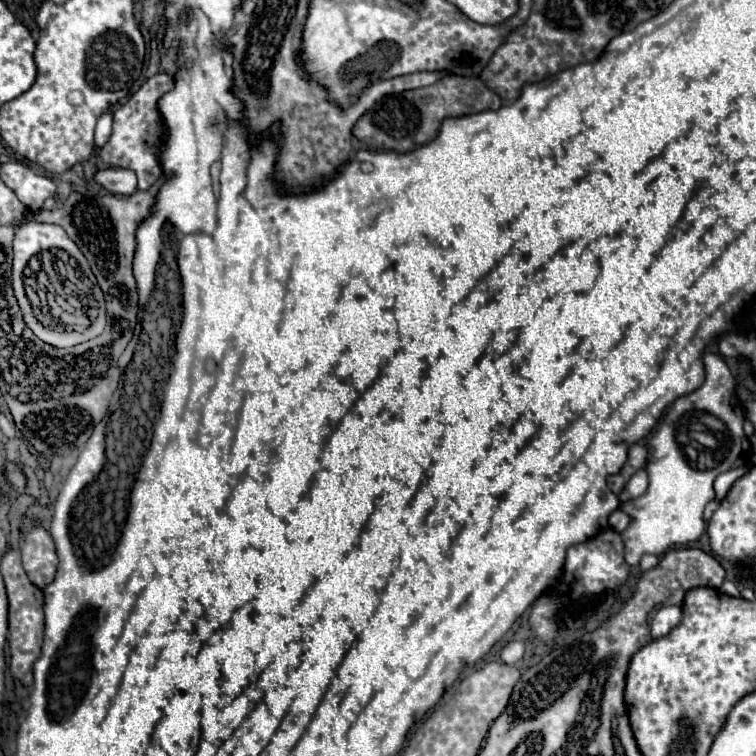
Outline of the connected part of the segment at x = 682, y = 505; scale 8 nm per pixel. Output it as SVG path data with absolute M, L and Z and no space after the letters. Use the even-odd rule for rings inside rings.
M713 352L703 354L703 364L705 364L705 382L695 392L675 400L669 412L665 414L665 424L673 428L673 444L658 444L655 436L653 441L655 448L651 448L650 445L647 468L645 468L649 474L647 492L637 500L621 504L621 510L631 518L627 530L621 532L623 544L625 544L625 560L631 566L639 566L639 560L643 554L659 556L673 546L697 540L705 532L703 508L709 500L715 498L715 488L713 488L715 478L731 468L739 468L747 464L751 458L751 444L743 432L743 420L745 420L743 406L741 402L737 402L737 396L735 396L735 386L737 386L735 376L731 374L729 366L719 354L713 354ZM709 412L719 412L719 440L717 440L717 434L707 426L707 420L713 418Z

